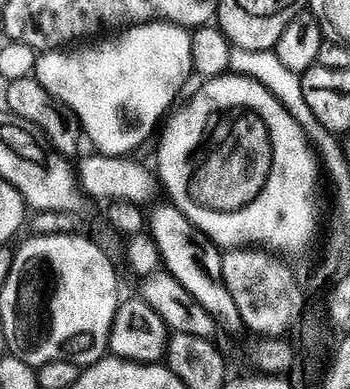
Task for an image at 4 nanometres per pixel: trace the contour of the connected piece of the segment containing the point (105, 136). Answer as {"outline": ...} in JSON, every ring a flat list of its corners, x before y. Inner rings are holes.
{"outline":[[157,22,113,36,113,40,96,42,101,44,37,55,34,75,58,102,74,110,87,143,89,140,99,155,128,158,173,111,176,95,192,72,192,32]]}

